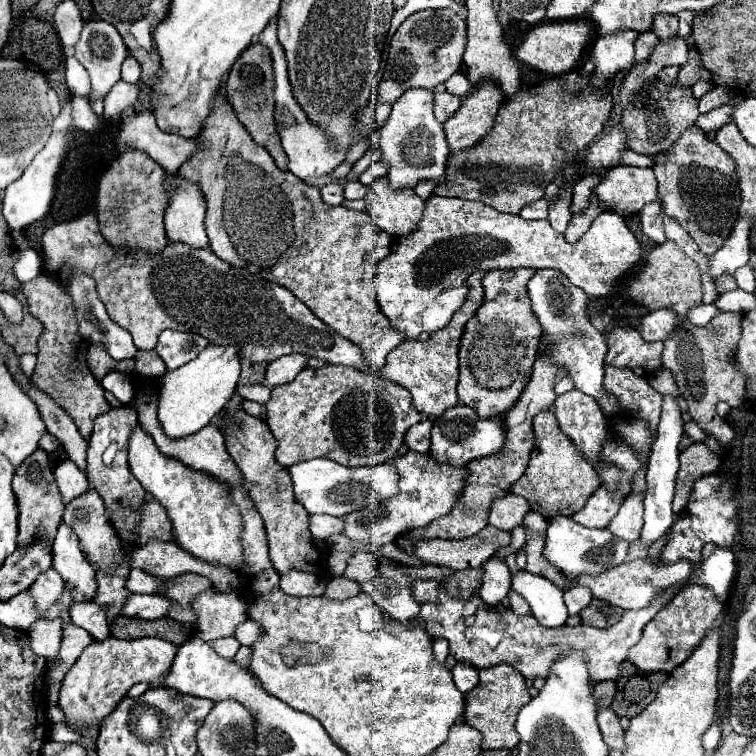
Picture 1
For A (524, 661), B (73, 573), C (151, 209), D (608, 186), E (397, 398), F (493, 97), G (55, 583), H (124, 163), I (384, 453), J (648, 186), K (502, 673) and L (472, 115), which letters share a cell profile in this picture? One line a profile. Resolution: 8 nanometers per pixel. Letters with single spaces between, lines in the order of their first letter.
A
B
C H
D J
E I
F L
G
K

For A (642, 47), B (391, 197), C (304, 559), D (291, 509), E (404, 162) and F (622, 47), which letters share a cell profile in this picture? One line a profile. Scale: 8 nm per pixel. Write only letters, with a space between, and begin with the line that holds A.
A
B
C D
E
F

